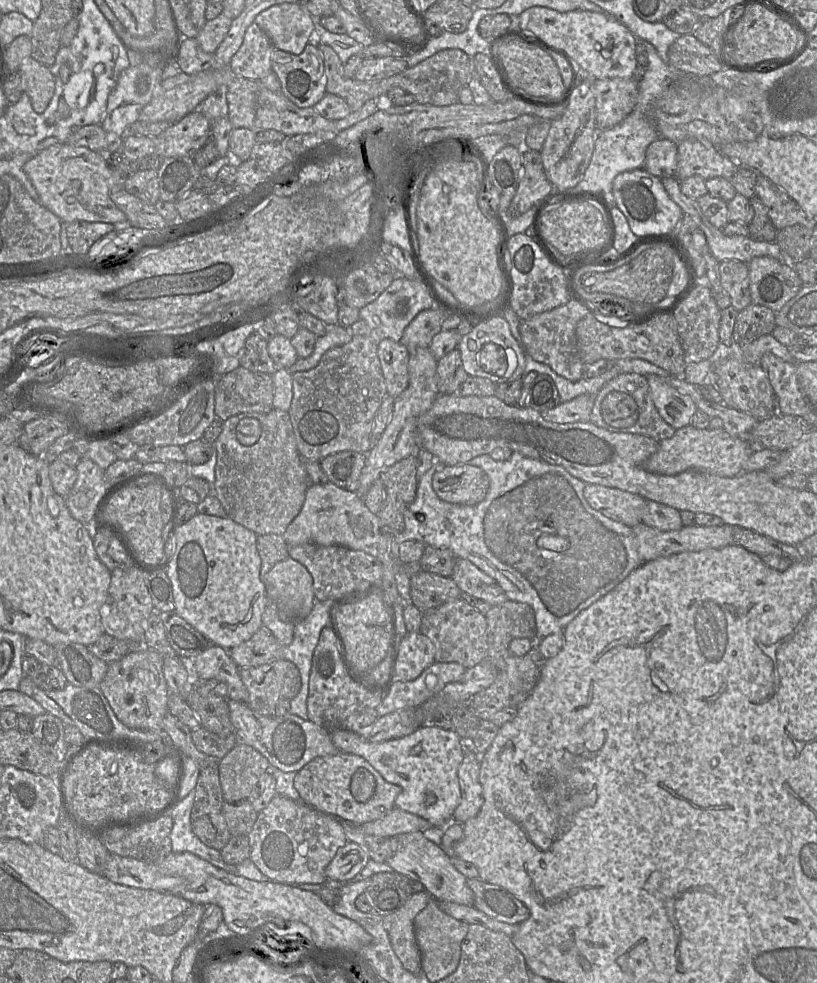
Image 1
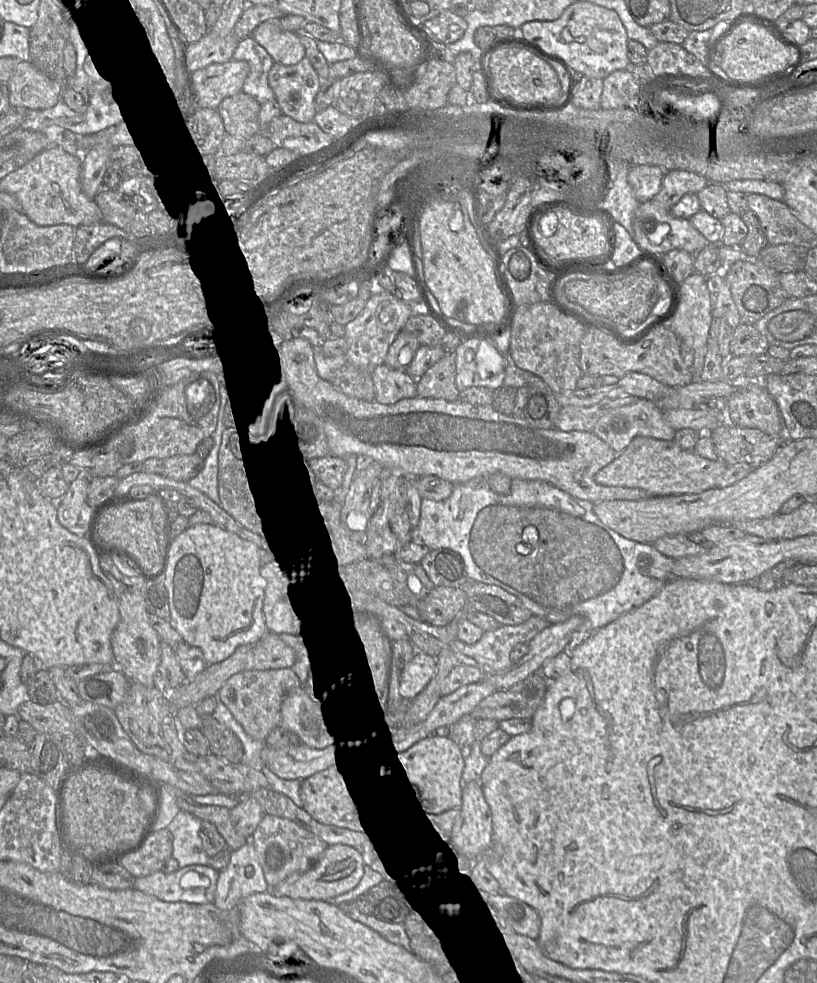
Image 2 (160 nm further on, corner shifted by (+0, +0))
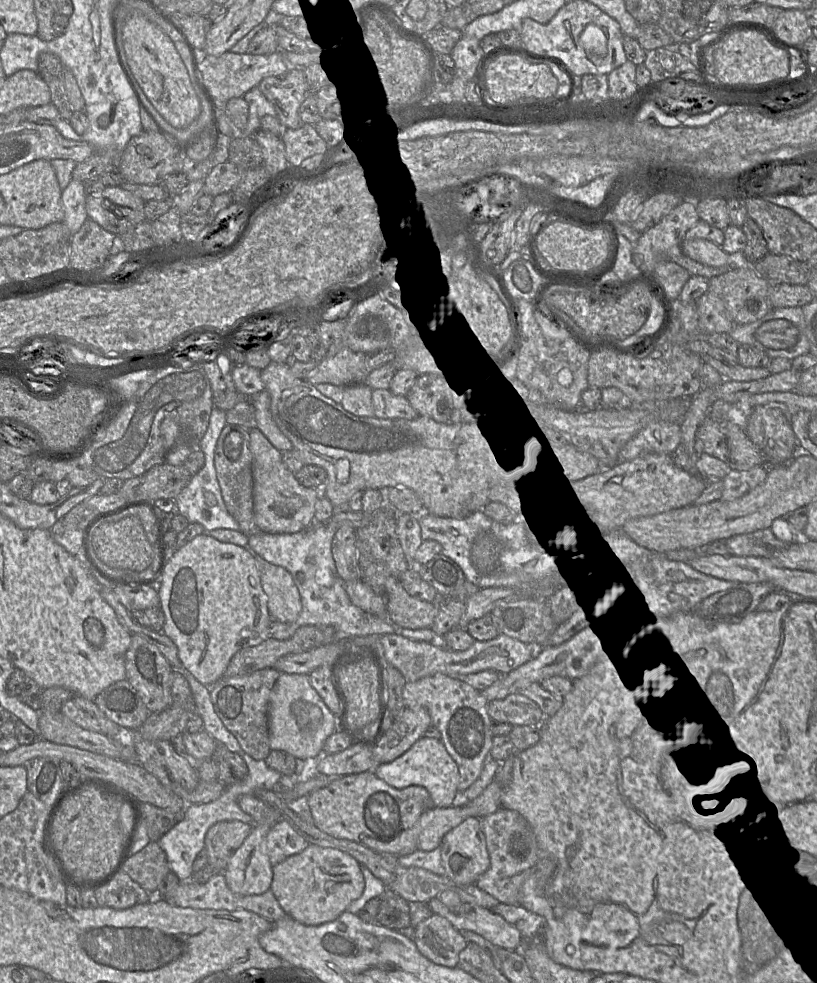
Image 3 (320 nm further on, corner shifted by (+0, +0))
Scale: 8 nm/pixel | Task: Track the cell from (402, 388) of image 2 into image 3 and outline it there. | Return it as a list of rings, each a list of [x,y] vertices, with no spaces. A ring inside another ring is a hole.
[[[390,389],[373,390],[372,402],[377,418],[412,420],[419,416],[406,396],[395,395]]]

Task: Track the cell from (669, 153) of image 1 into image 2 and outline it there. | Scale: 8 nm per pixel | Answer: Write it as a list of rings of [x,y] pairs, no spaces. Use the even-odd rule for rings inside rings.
[[[656,165],[631,166],[628,182],[640,204],[653,200],[659,193],[666,172]]]

